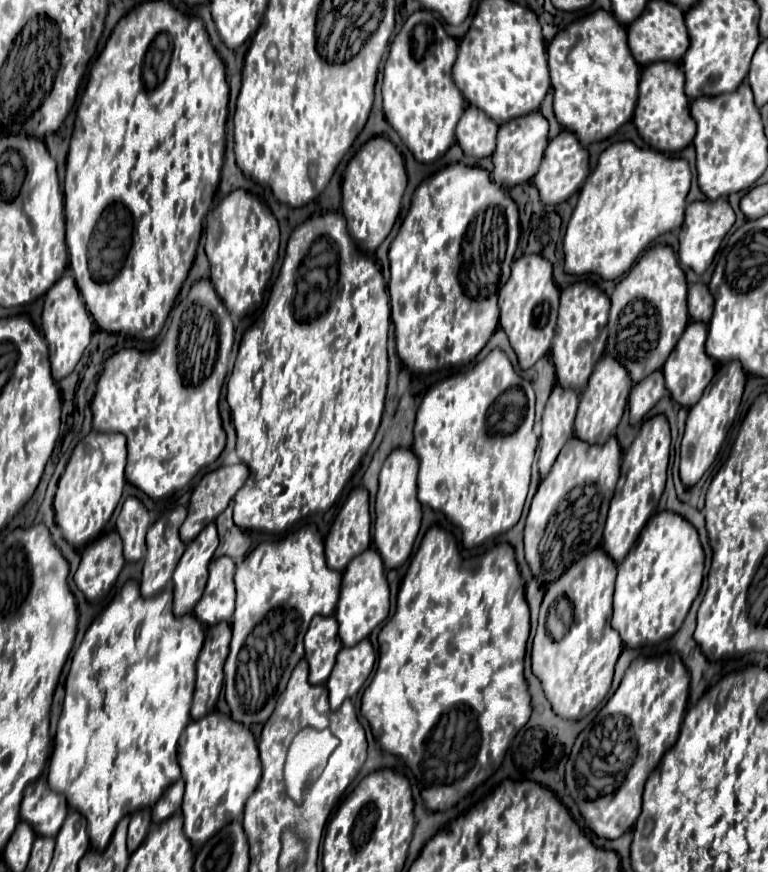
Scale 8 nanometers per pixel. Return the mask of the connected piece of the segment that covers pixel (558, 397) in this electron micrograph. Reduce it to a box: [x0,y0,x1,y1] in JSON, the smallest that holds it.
[539,388,579,478]

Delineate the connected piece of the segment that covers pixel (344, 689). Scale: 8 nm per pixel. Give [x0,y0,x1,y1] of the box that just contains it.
[327,640,375,710]

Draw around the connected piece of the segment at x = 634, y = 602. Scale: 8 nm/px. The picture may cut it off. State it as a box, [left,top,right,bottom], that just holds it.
[613,512,703,648]

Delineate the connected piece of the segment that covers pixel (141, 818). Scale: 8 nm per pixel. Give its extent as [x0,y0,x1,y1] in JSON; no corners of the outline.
[127,808,151,854]

